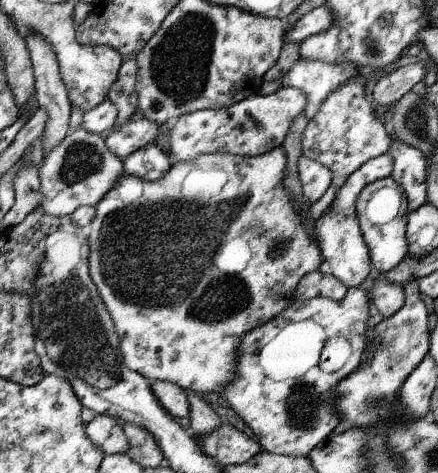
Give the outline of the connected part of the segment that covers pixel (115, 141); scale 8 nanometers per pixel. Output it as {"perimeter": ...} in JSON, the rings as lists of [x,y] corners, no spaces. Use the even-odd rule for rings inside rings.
{"perimeter":[[[148,118],[130,120],[117,130],[112,129],[105,137],[106,145],[122,161],[145,145],[156,143],[166,132],[165,127],[150,121]]]}

